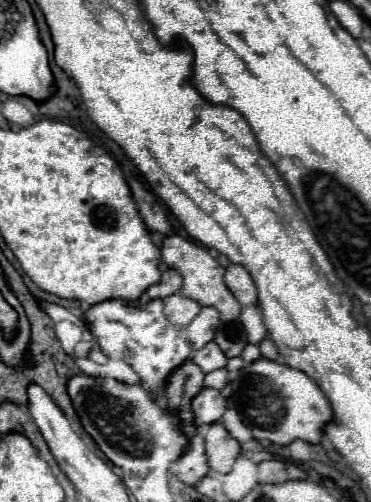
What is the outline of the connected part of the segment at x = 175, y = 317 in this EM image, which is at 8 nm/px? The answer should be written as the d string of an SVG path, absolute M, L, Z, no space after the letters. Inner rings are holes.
M172 294L170 298L164 300L164 310L166 310L166 318L170 318L170 322L184 326L190 324L192 318L198 314L200 304L192 298L186 298L182 294Z

